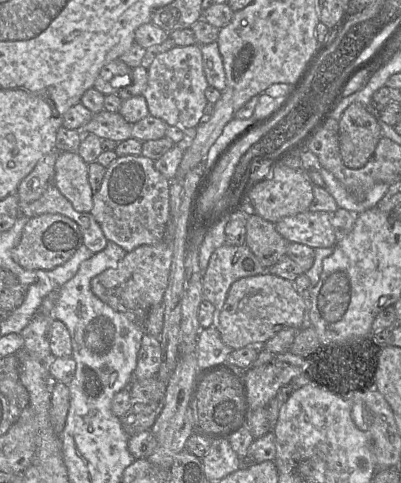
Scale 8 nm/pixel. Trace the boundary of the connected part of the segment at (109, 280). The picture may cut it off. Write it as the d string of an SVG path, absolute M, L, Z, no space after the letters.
M182 180L170 181L170 218L164 239L155 245L143 245L128 252L119 263L91 280L92 292L112 309L124 314L130 321L143 327L149 310L163 302L168 286L174 250L175 225L180 214Z

